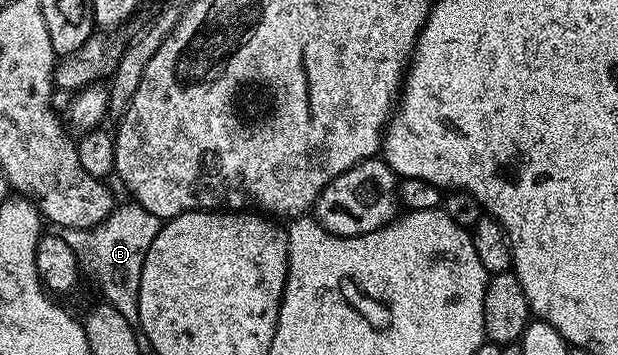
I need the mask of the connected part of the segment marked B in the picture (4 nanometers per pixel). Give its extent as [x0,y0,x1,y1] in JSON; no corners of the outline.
[56,202,163,323]

